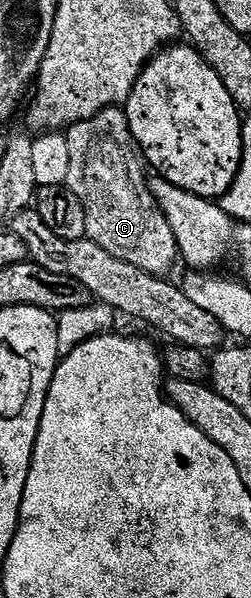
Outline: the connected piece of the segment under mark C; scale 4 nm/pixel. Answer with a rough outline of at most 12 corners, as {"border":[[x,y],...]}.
{"border":[[121,107],[68,128],[89,240],[158,277],[179,263]]}

